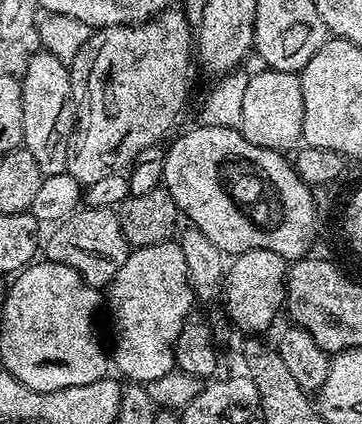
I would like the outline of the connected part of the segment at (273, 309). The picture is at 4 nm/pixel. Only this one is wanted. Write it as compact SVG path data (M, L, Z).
M254 249L238 254L232 261L224 282L227 313L234 325L251 335L262 333L275 319L286 302L287 261L276 252Z

